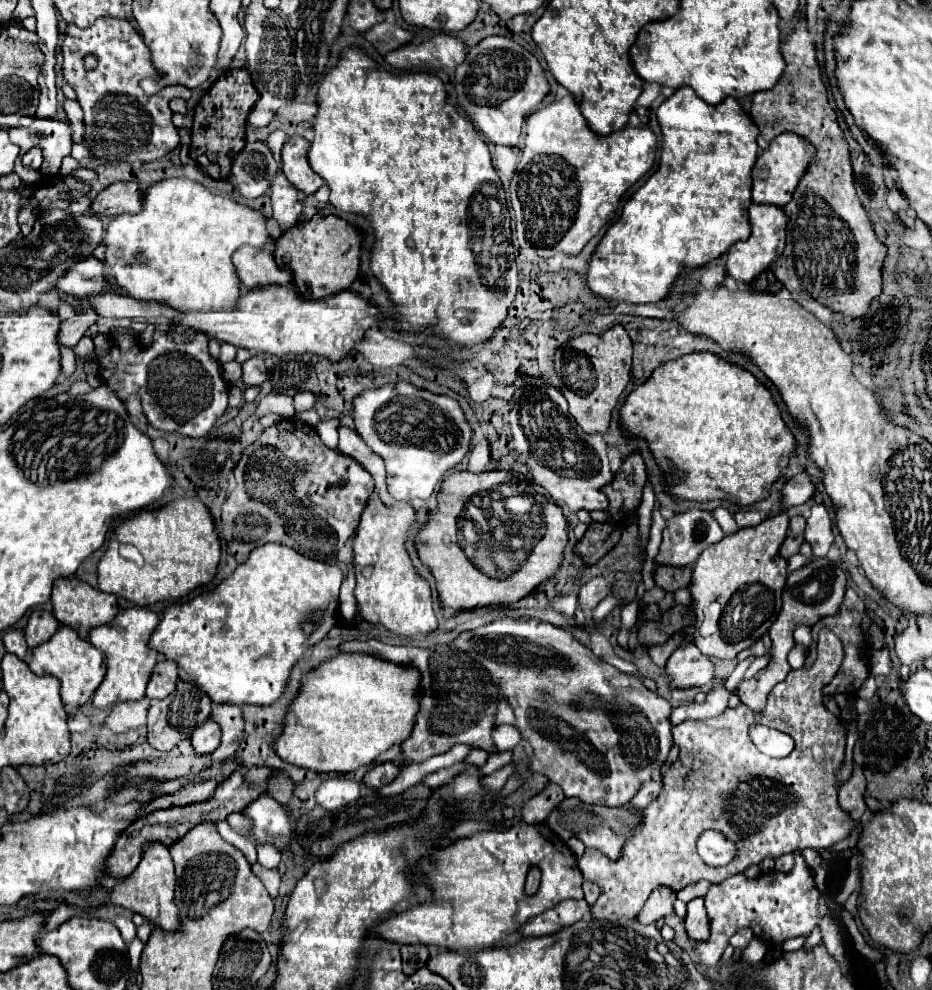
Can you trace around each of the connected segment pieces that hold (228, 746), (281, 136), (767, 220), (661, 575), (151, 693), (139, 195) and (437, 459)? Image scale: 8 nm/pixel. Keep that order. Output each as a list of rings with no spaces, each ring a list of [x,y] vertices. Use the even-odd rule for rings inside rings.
[[[214,705],[212,709],[212,719],[220,725],[222,733],[222,743],[220,747],[210,753],[206,759],[208,763],[224,763],[226,759],[234,757],[242,735],[244,735],[244,719],[242,719],[242,711],[240,707],[234,705]]]
[[[276,129],[276,131],[270,133],[270,137],[268,137],[266,141],[268,141],[268,145],[272,147],[272,153],[276,155],[276,161],[280,161],[280,151],[282,151],[282,145],[284,145],[284,141],[286,141],[286,133]]]
[[[752,203],[752,207],[748,207],[748,215],[752,219],[752,235],[746,241],[738,241],[730,247],[728,251],[728,261],[726,261],[726,269],[728,275],[732,275],[736,281],[752,281],[758,273],[762,273],[770,263],[774,263],[786,245],[786,213],[782,207],[774,207],[774,205],[764,205],[764,203]]]
[[[660,565],[654,573],[654,581],[664,591],[676,591],[682,587],[688,587],[692,583],[692,567],[672,567],[672,565]]]
[[[162,659],[152,671],[152,677],[150,677],[150,683],[146,689],[146,697],[148,699],[166,699],[176,689],[178,679],[180,679],[178,665],[168,659]]]
[[[118,181],[106,187],[94,201],[92,211],[104,217],[116,217],[122,213],[138,213],[144,205],[144,187],[136,181]]]
[[[408,381],[384,385],[380,389],[364,391],[362,395],[358,395],[354,399],[354,423],[364,443],[384,459],[388,473],[388,491],[398,501],[428,499],[440,487],[446,473],[464,459],[472,443],[472,427],[456,399],[418,389]]]

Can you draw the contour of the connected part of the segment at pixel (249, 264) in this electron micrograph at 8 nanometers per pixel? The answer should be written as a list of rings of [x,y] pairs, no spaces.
[[[266,245],[264,251],[256,251],[254,247],[242,247],[232,255],[232,261],[236,263],[236,271],[240,275],[240,281],[248,289],[256,287],[268,287],[268,285],[292,285],[294,277],[292,271],[286,271],[274,261],[274,255],[270,253],[270,245]]]

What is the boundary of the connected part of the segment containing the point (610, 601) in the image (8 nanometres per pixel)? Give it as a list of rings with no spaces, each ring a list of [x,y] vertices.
[[[610,593],[610,595],[608,595],[604,601],[600,601],[600,605],[598,605],[598,607],[592,611],[592,617],[594,617],[596,621],[604,619],[604,617],[606,617],[606,615],[608,615],[608,613],[610,613],[610,611],[616,607],[616,605],[618,605],[618,599],[616,599],[616,597]]]

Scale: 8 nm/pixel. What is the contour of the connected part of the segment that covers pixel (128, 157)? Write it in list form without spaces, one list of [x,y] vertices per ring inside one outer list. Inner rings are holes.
[[[96,19],[88,29],[68,25],[68,35],[62,43],[64,79],[72,85],[78,95],[78,103],[84,109],[86,135],[84,143],[90,147],[92,155],[106,159],[110,163],[126,161],[156,161],[166,157],[174,147],[180,145],[180,135],[172,123],[170,101],[178,95],[190,95],[188,87],[166,85],[156,95],[146,95],[138,79],[158,77],[158,71],[152,63],[152,53],[138,31],[130,27],[128,21],[120,19]],[[86,53],[98,55],[98,67],[86,69],[82,57]]]

